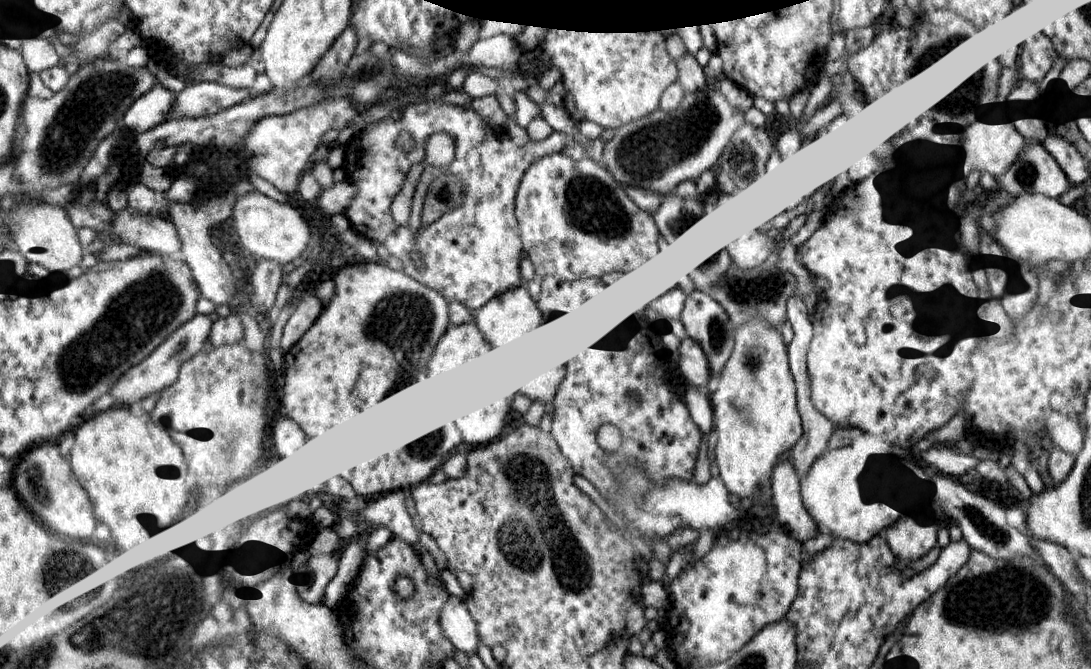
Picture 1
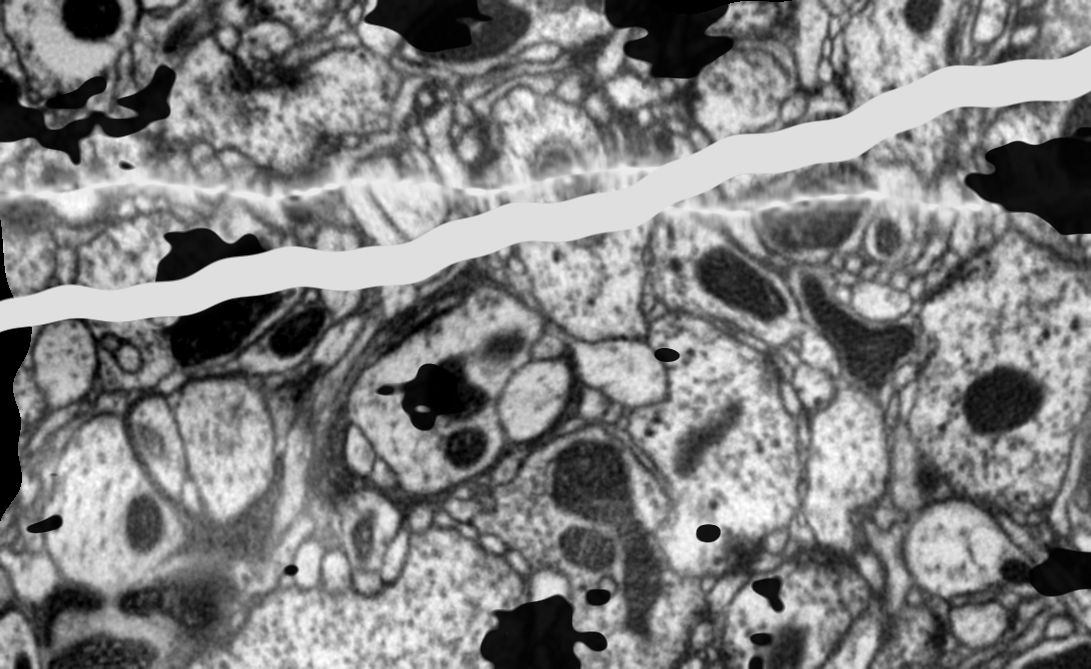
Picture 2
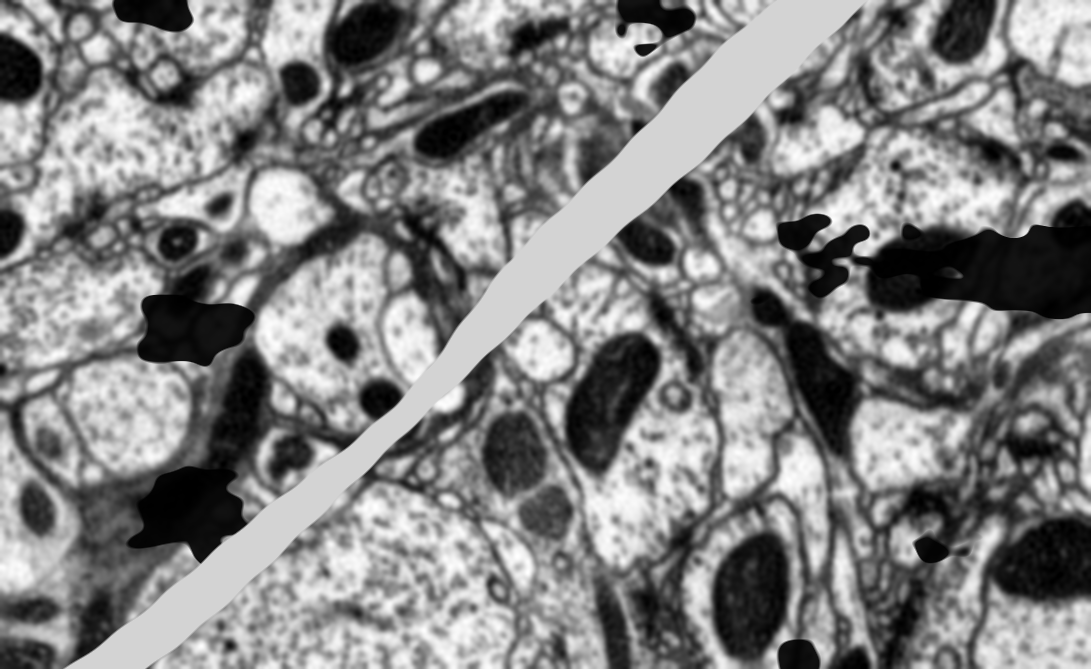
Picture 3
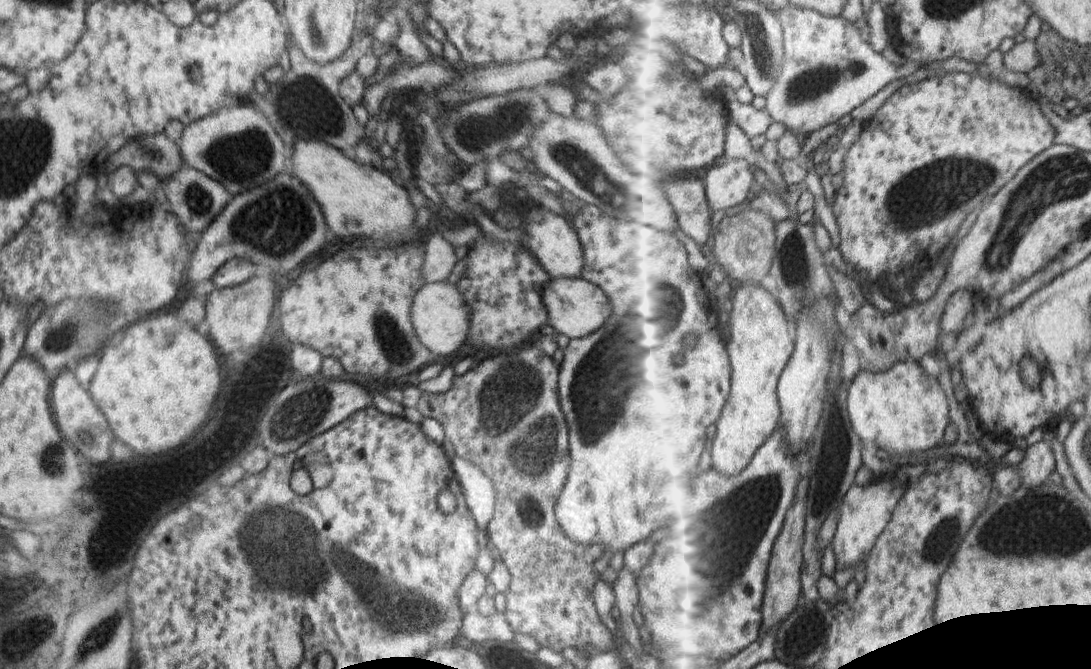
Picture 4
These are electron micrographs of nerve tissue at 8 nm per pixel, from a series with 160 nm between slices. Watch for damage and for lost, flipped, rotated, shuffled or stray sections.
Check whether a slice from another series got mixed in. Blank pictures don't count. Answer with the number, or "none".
none

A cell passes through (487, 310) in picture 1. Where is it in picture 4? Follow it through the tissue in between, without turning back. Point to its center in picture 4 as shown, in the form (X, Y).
(579, 309)

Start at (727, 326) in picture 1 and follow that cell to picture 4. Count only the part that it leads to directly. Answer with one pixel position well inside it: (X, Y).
(729, 184)

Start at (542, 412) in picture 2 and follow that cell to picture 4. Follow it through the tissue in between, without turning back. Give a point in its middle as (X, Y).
(441, 315)

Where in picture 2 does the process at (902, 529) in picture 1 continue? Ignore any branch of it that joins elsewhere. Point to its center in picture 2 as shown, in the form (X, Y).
(979, 626)

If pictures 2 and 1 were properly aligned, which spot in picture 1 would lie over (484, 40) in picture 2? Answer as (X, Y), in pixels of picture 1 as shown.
(386, 84)

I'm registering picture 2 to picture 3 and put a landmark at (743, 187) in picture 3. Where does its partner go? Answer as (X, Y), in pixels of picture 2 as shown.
(869, 268)

